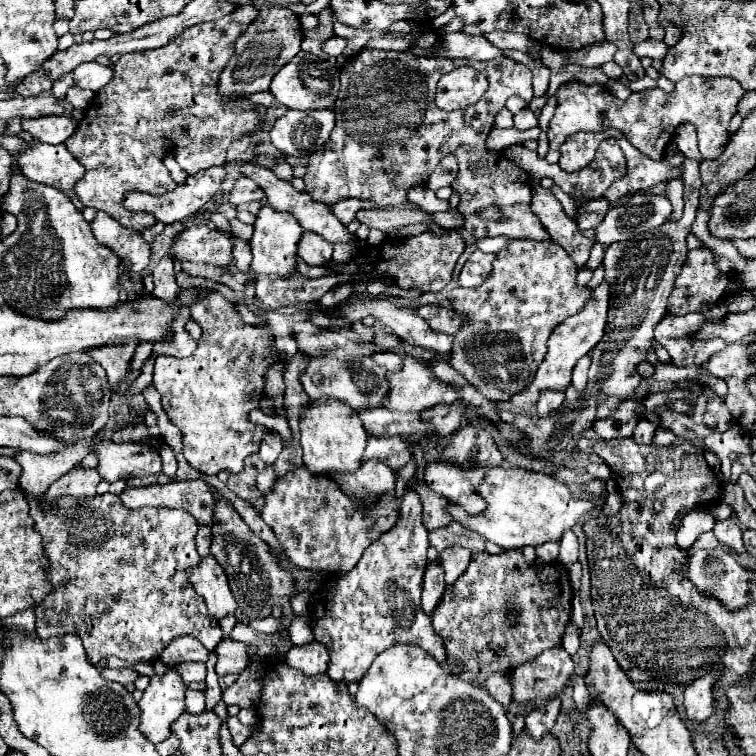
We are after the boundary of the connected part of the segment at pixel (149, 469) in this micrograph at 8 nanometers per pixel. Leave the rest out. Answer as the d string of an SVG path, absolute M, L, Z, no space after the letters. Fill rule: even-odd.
M101 442L95 448L95 454L99 456L99 474L107 482L115 480L127 480L133 476L151 476L161 472L163 462L155 448L145 444L115 444L115 442Z

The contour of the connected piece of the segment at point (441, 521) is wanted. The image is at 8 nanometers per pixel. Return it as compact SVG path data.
M415 480L415 492L419 492L419 498L423 502L423 524L429 532L451 524L451 516L445 510L447 500L443 496L431 492L423 480Z

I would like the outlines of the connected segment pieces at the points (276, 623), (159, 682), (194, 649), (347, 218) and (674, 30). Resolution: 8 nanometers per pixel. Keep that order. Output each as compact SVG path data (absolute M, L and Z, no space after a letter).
M269 616L269 618L263 618L263 620L251 620L249 626L255 628L255 630L259 630L259 632L273 634L273 632L277 632L277 628L281 626L281 618L273 618L273 616Z
M169 666L165 676L153 676L137 704L141 710L139 730L143 736L153 744L169 738L171 724L185 710L185 684L177 666Z
M183 636L173 640L161 654L161 662L165 664L181 664L181 662L207 662L207 648L199 644L199 640L191 636Z
M341 200L339 204L333 206L333 212L343 224L349 224L359 208L361 208L361 200Z
M667 24L665 26L665 44L671 48L671 46L675 46L677 42L679 42L679 38L681 38L681 28L679 26L675 26L675 24Z

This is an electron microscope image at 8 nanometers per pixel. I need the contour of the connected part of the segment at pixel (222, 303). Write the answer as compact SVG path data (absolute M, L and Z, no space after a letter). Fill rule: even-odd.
M221 294L203 296L203 300L197 300L195 306L191 306L191 314L193 320L199 322L203 333L197 342L197 350L183 360L175 360L173 356L157 356L153 386L163 396L163 410L167 412L169 420L183 434L183 454L195 470L209 476L219 474L221 470L241 472L245 458L259 450L259 442L269 432L267 428L261 428L247 418L249 410L257 408L263 398L263 384L269 366L279 362L273 360L275 344L269 332L245 324L235 310L235 304L225 300Z

